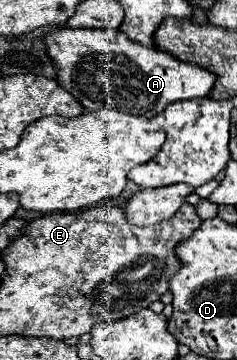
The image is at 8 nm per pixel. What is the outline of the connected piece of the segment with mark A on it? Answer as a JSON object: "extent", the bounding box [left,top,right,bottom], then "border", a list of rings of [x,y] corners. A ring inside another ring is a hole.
{"extent":[45,28,217,118],"border":[[[63,28],[49,34],[45,42],[59,70],[57,82],[71,92],[87,112],[115,108],[127,114],[153,118],[173,102],[209,96],[217,80],[209,70],[179,62],[163,50],[151,50],[129,40],[121,30]]]}

